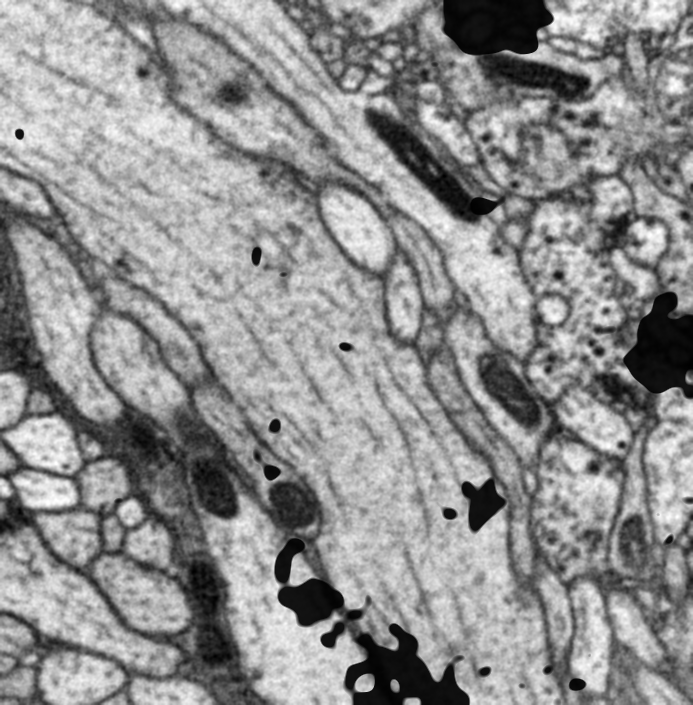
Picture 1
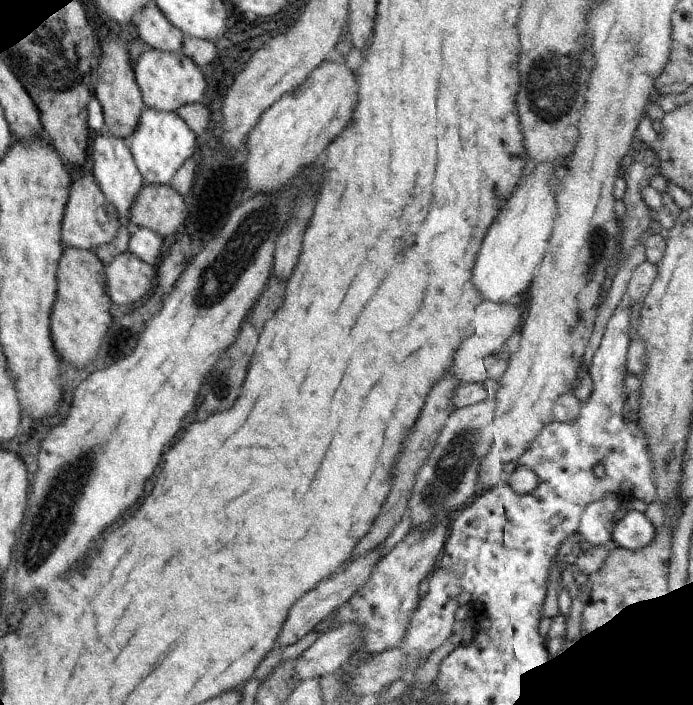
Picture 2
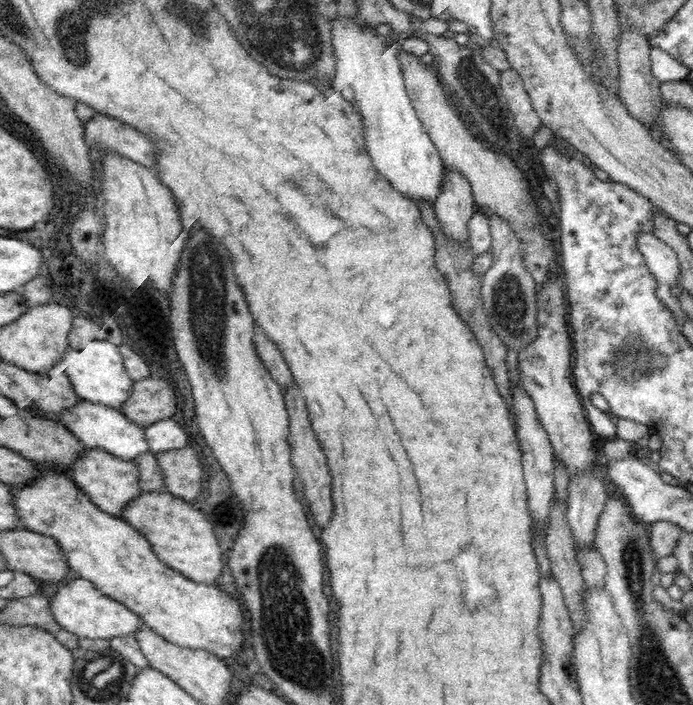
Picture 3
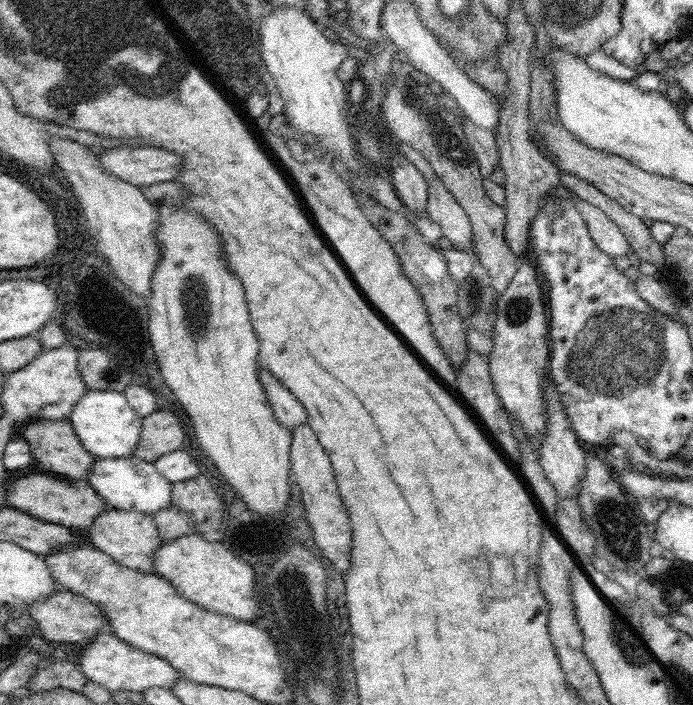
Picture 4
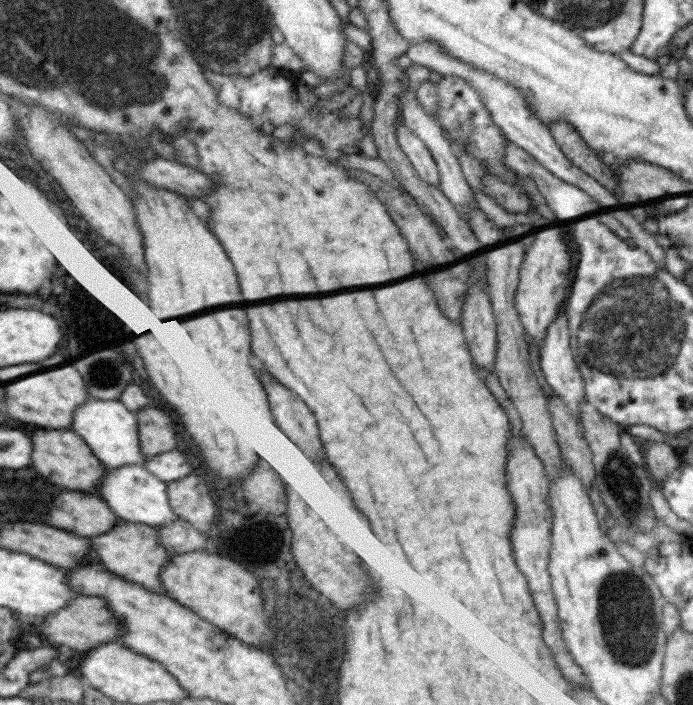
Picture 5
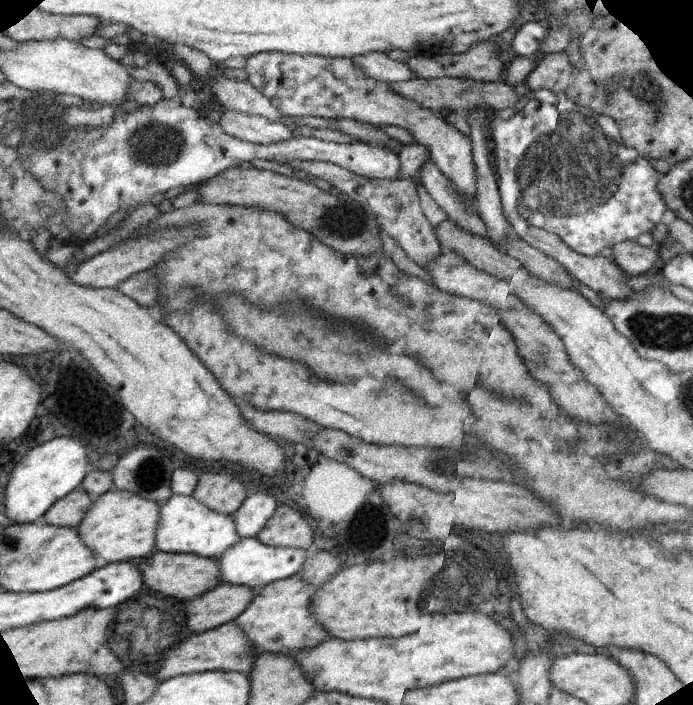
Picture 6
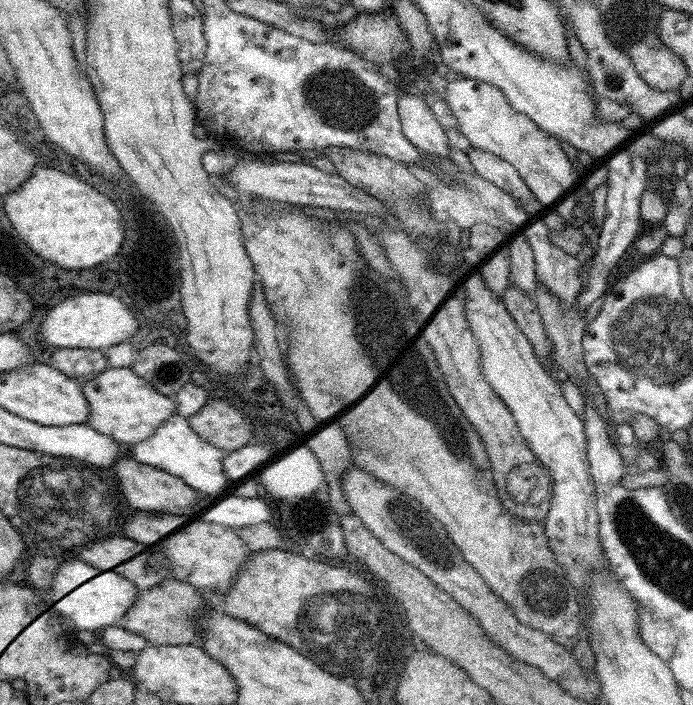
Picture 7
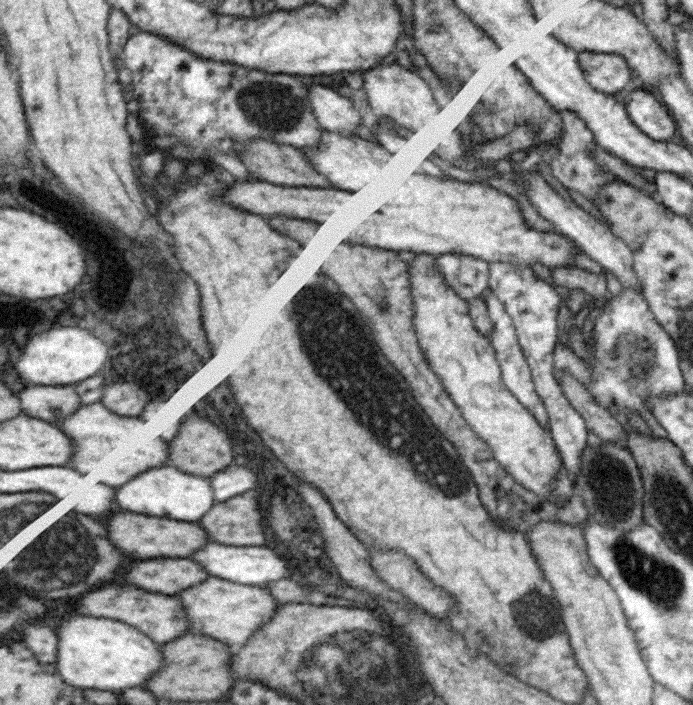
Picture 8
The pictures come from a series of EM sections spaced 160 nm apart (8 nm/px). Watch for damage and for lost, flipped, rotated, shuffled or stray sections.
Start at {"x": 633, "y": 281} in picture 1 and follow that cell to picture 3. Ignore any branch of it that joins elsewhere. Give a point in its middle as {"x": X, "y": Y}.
{"x": 662, "y": 263}

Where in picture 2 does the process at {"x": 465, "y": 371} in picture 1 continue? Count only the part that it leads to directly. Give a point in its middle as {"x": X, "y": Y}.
{"x": 448, "y": 482}

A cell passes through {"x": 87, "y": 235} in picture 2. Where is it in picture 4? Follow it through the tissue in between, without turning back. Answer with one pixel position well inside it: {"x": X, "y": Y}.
{"x": 132, "y": 537}

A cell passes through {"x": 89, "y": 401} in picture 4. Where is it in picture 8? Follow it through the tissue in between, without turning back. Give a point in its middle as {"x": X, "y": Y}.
{"x": 166, "y": 492}

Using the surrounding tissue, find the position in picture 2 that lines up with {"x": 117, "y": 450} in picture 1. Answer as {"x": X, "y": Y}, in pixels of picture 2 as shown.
{"x": 186, "y": 197}

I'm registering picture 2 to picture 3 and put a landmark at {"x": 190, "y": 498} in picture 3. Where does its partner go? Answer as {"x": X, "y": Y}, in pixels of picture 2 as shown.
{"x": 122, "y": 310}

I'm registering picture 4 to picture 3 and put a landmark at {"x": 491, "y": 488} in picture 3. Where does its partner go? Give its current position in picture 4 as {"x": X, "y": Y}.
{"x": 505, "y": 481}

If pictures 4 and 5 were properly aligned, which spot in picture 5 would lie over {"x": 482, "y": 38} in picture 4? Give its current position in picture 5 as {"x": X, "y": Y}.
{"x": 500, "y": 27}

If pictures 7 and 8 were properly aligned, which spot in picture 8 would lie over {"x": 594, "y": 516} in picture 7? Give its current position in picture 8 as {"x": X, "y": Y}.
{"x": 581, "y": 536}

